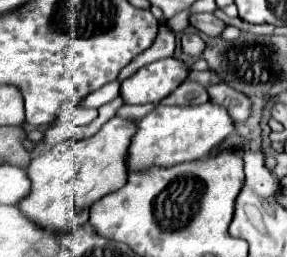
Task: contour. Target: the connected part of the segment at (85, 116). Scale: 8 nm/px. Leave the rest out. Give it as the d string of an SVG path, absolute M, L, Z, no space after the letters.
M79 107L79 109L73 113L73 123L77 123L77 125L87 125L87 123L91 123L95 117L97 117L97 109Z

